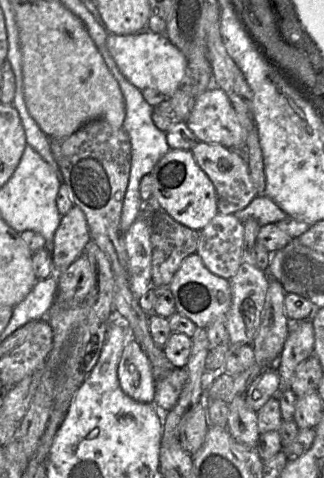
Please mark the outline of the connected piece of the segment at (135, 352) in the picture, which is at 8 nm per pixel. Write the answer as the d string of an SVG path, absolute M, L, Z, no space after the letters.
M132 338L125 345L117 376L123 392L139 403L152 403L156 380L151 363L139 342Z

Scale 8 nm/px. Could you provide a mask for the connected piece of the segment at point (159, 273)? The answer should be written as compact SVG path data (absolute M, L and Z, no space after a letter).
M162 210L150 214L152 225L152 281L154 287L169 286L183 261L197 252L200 232L191 229Z

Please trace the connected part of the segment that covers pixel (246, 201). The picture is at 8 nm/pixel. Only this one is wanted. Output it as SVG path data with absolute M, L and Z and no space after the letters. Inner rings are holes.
M198 141L191 152L215 186L219 214L235 214L246 208L259 195L251 179L247 160L239 151L228 149L220 144Z

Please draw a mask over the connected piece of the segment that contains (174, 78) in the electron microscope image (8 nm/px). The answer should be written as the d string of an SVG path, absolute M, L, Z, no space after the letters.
M145 29L130 35L109 34L106 46L119 71L140 91L152 88L170 97L187 83L188 61L165 33L157 34Z

